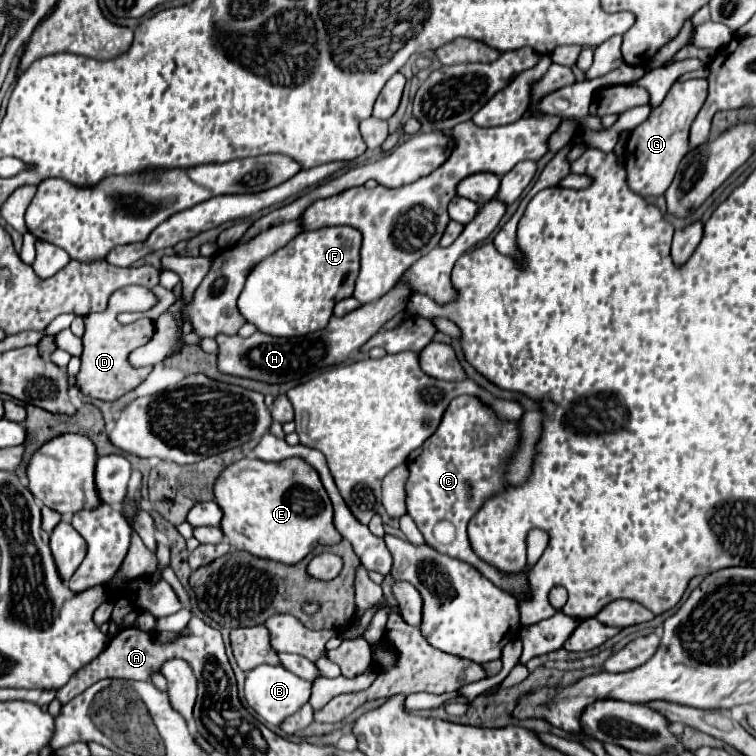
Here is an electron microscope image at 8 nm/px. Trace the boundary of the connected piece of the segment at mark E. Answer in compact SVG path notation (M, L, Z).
M245 457L231 463L217 477L213 495L223 513L219 529L233 549L295 565L313 547L341 541L341 535L333 527L333 509L321 479L301 457L291 457L281 463Z

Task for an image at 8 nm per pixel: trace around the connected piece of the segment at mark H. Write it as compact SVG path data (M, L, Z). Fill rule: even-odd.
M397 281L393 291L387 291L381 299L361 305L355 311L347 313L345 317L331 317L327 327L323 331L313 331L305 337L293 337L293 339L283 339L283 337L271 337L261 331L253 333L251 337L243 339L239 335L217 335L219 343L219 371L227 375L237 375L237 377L247 377L255 381L265 381L265 383L285 383L285 381L305 381L307 375L343 363L353 351L359 351L361 345L365 345L381 327L395 317L399 311L405 309L407 301L411 297L411 289L407 283Z

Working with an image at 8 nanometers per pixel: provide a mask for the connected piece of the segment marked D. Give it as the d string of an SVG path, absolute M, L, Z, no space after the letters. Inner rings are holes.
M111 311L105 313L93 313L85 317L85 333L83 333L83 353L81 353L81 369L77 373L77 387L83 395L103 399L103 401L115 401L121 395L129 393L137 385L141 385L147 375L153 371L151 367L131 367L129 365L129 353L145 343L151 341L155 333L155 323L151 319L139 319L131 325L121 325Z

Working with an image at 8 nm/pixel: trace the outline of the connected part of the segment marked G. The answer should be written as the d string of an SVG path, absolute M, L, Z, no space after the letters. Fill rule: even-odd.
M692 78L676 81L665 97L665 101L651 111L649 119L631 131L625 151L625 167L629 187L643 197L659 197L671 185L679 161L689 151L689 127L697 117L699 109L707 99L707 81Z

